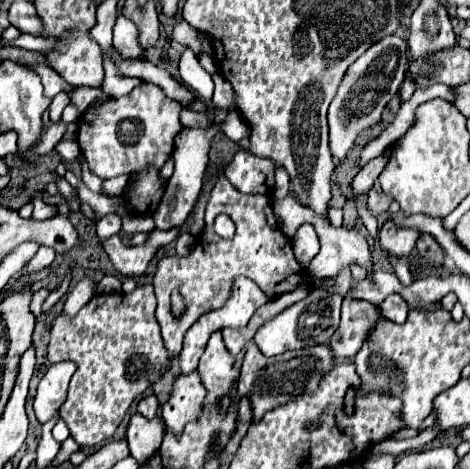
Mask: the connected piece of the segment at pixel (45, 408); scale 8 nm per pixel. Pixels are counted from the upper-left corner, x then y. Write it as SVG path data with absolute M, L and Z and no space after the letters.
M59 361L47 369L45 377L37 387L37 395L33 401L35 415L41 423L59 415L59 409L67 399L67 387L73 373L75 373L73 361Z

